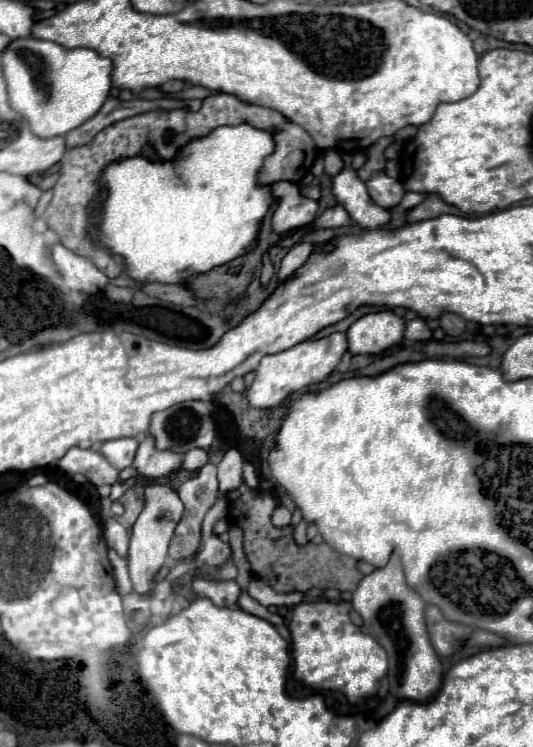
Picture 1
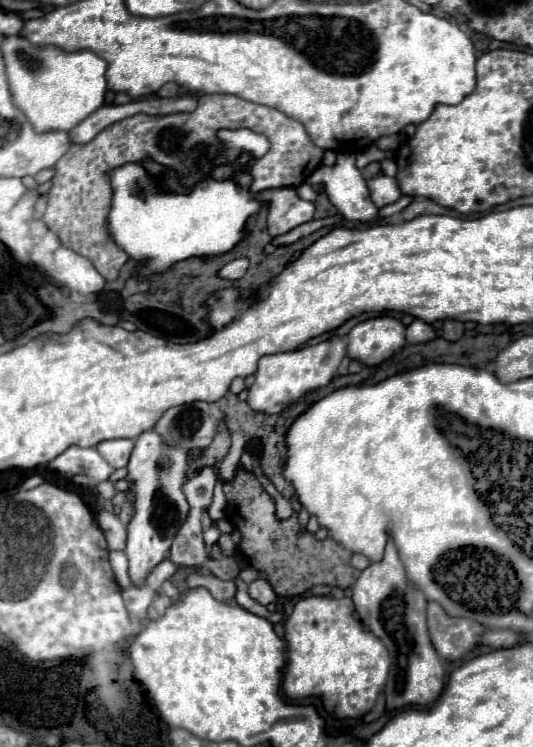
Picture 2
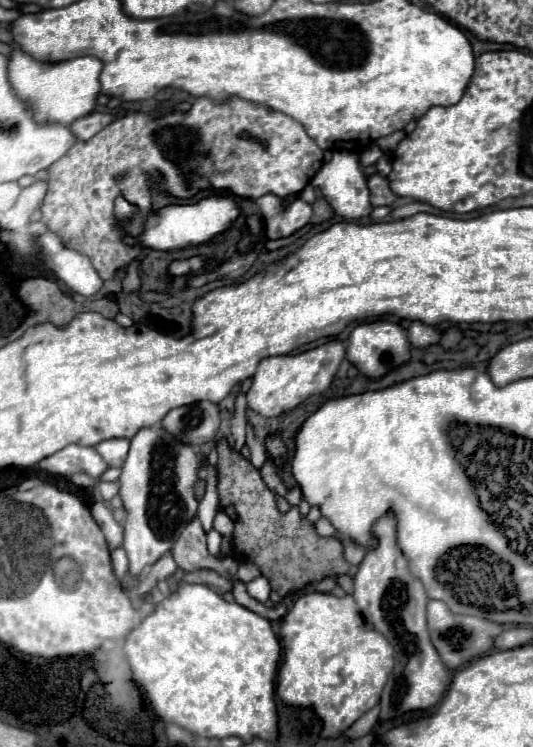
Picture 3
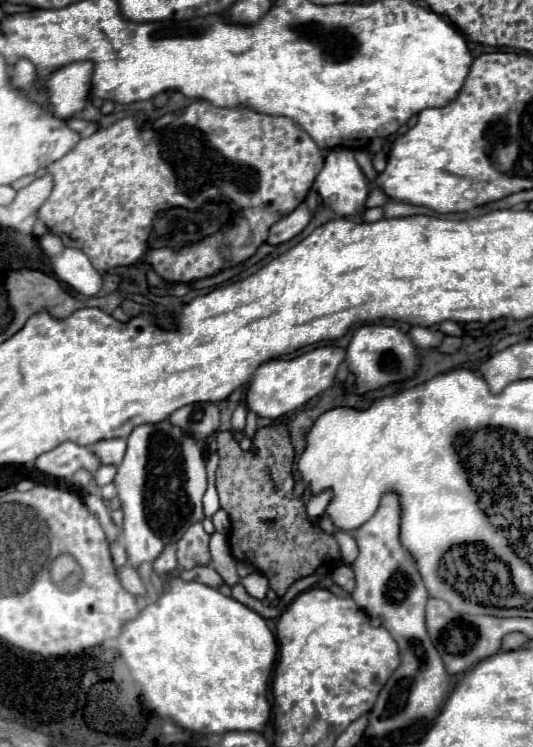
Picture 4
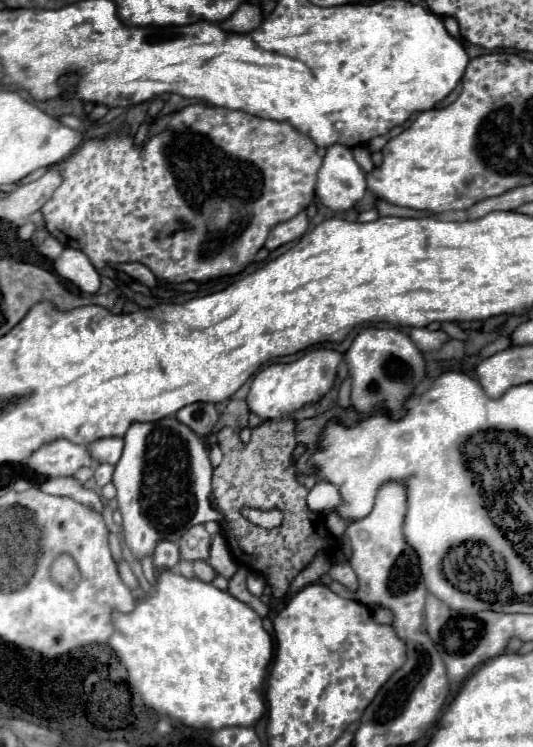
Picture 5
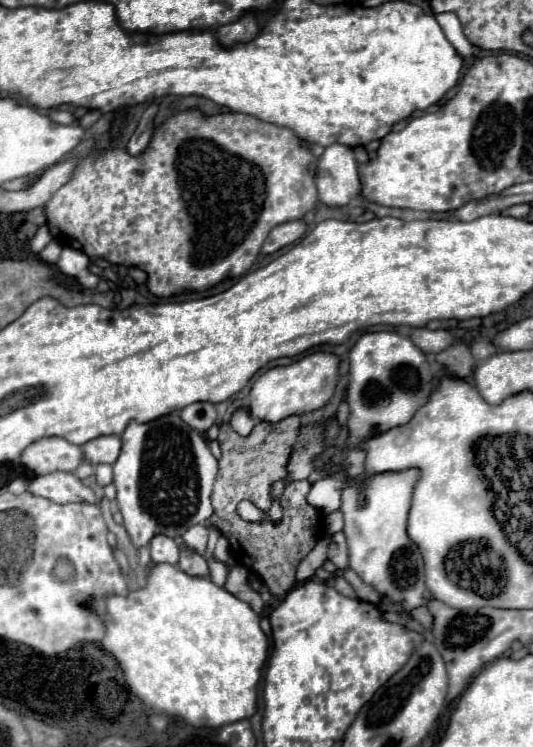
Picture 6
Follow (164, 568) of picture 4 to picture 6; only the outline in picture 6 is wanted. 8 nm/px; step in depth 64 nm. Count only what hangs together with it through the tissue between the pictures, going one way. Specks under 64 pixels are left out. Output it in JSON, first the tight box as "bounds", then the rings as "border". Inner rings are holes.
{"bounds":[150,536,180,564],"border":[[[154,536],[154,540],[150,540],[150,554],[152,554],[152,562],[176,564],[180,550],[178,550],[178,544],[174,538]]]}

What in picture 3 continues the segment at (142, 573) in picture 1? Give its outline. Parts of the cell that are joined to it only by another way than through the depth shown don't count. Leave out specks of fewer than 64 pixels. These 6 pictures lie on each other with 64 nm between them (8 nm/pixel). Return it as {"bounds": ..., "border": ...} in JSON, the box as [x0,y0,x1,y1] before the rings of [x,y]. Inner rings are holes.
{"bounds":[118,424,200,576],"border":[[[160,424],[150,426],[150,428],[140,428],[138,434],[130,440],[130,450],[122,466],[122,474],[118,478],[118,484],[120,484],[118,494],[126,510],[124,550],[130,560],[132,576],[140,576],[146,564],[154,564],[160,556],[164,556],[174,546],[174,540],[178,540],[186,524],[190,524],[190,520],[196,518],[198,498],[194,496],[194,488],[198,480],[200,480],[200,460],[196,456],[196,450],[190,448],[188,444],[174,440],[174,436],[170,436],[170,432],[166,432]]]}

